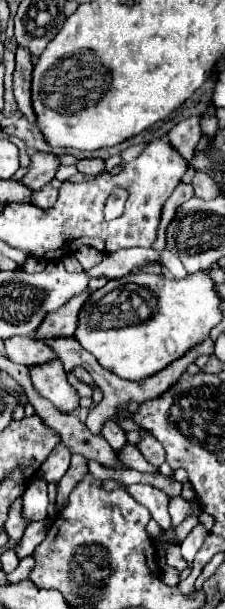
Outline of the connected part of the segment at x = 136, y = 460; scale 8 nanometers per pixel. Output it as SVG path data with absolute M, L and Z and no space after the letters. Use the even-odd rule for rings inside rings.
M125 444L119 452L117 452L117 458L119 462L125 466L125 468L131 468L131 470L137 470L137 472L149 472L149 474L155 474L157 468L151 466L143 456L141 452L137 450L137 446L133 444Z

